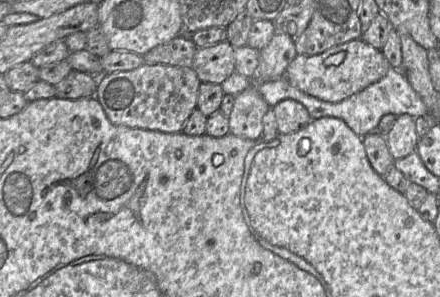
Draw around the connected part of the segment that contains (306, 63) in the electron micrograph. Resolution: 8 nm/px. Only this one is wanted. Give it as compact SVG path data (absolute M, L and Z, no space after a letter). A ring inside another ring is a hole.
M361 38L333 46L320 54L297 54L289 63L285 77L299 90L328 102L339 102L382 79L391 68L382 51Z

